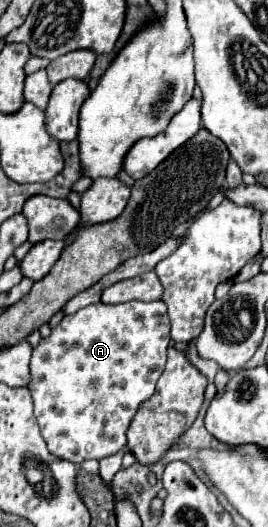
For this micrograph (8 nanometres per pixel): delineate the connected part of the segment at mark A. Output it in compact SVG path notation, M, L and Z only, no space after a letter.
M104 302L90 304L62 318L48 338L42 338L32 352L30 362L30 394L34 400L34 416L48 444L48 450L62 460L82 464L86 460L102 460L126 446L128 426L138 406L154 394L154 386L166 364L170 344L168 306L164 302L124 302L108 306Z

